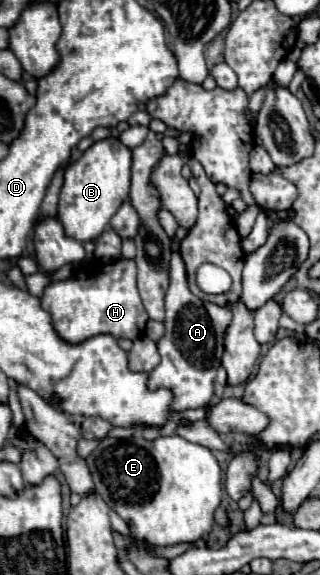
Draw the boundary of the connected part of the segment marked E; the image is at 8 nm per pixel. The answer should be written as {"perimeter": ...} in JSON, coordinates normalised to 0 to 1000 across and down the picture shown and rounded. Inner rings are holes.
{"perimeter":[[[550,755],[494,758],[481,769],[438,758],[394,765],[325,762],[269,803],[313,866],[400,908],[425,936],[444,936],[475,950],[544,950],[563,943],[606,943],[663,922],[669,887],[694,870],[694,821],[669,790],[644,776],[588,769]]]}

